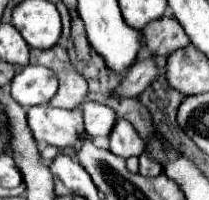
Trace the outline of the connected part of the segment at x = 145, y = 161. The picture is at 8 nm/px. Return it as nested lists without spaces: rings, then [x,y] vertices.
[[[144,153],[144,155],[140,157],[140,175],[144,175],[144,177],[156,177],[156,175],[160,175],[160,173],[162,173],[162,167],[160,167],[156,161],[148,159],[148,155]]]

